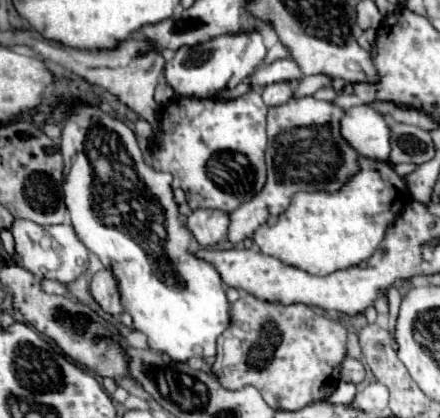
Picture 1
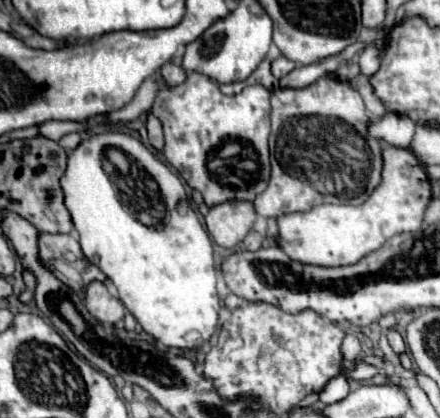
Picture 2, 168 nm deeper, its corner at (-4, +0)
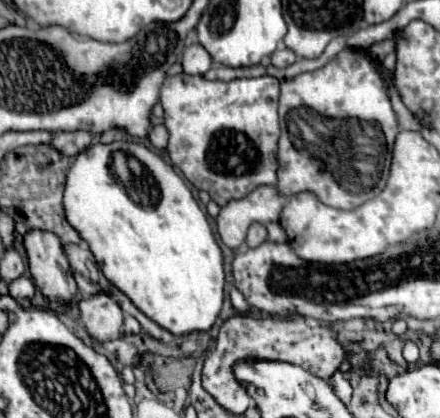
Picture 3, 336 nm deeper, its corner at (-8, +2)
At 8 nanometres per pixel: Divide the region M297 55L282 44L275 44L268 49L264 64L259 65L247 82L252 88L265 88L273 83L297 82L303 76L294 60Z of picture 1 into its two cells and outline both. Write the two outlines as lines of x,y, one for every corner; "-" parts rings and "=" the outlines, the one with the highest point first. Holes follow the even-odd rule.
275,44
273,47
271,47
271,49
268,49
267,55
264,59
264,64
270,64
278,59
285,59
286,57
296,60
297,55
290,52
290,50
288,50
282,44
=
293,58
278,59
270,64
262,64
250,75
247,82
252,88
265,88
273,83
297,82
303,73

